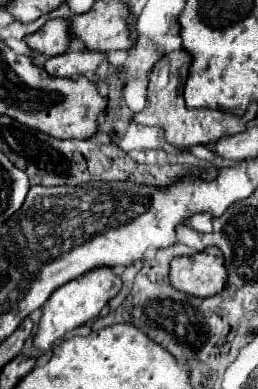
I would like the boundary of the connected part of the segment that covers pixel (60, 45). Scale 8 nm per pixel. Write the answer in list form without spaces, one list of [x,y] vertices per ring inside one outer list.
[[[51,19],[37,33],[27,35],[25,43],[31,51],[43,57],[55,57],[67,51],[69,39],[69,21],[67,19]]]

